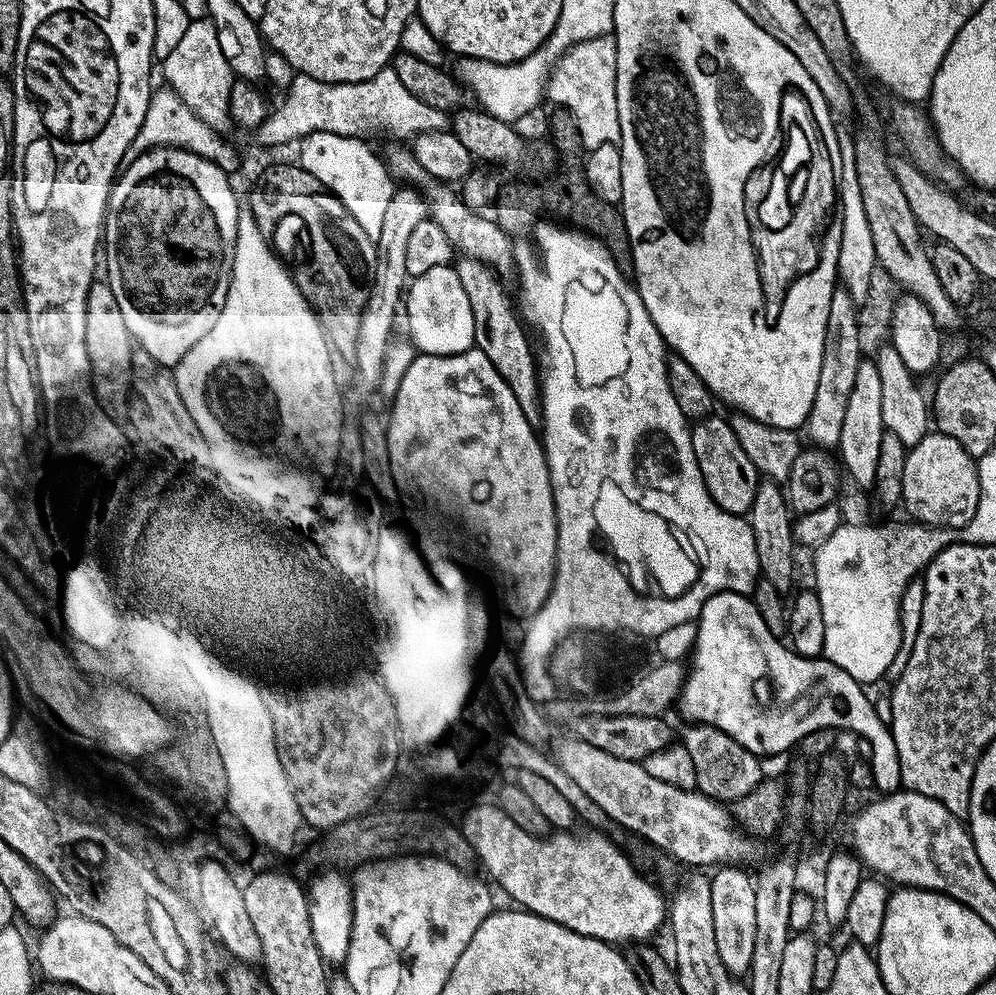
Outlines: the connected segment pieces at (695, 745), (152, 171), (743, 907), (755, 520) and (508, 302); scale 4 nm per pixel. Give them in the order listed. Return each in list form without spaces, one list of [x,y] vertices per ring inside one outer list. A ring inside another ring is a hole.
[[[693,723],[684,732],[682,746],[694,761],[695,791],[721,802],[735,802],[760,784],[761,761],[750,750],[746,750],[730,734],[718,730],[713,724]]]
[[[152,148],[135,157],[131,163],[119,173],[118,179],[113,183],[112,192],[108,195],[108,213],[104,216],[102,229],[102,247],[109,262],[107,284],[114,290],[114,298],[118,298],[122,318],[126,318],[126,326],[130,330],[133,341],[160,365],[175,366],[201,338],[206,338],[206,334],[210,334],[214,322],[218,322],[218,314],[222,314],[224,303],[228,297],[228,287],[232,281],[232,263],[234,262],[234,250],[238,238],[238,218],[242,211],[242,204],[240,205],[236,201],[236,192],[232,189],[231,182],[228,181],[231,180],[229,173],[222,171],[213,160],[207,160],[186,148]]]
[[[720,866],[711,873],[710,898],[714,914],[714,943],[718,946],[718,955],[730,974],[737,978],[747,977],[752,971],[754,958],[754,934],[758,921],[754,915],[756,882],[753,873],[743,872],[740,866]]]
[[[769,478],[761,479],[758,490],[754,494],[752,508],[746,513],[746,519],[754,534],[754,544],[758,550],[758,566],[763,579],[768,580],[779,592],[791,593],[792,579],[796,576],[798,545],[794,513],[788,503],[785,489],[777,481]]]
[[[461,255],[454,267],[458,282],[462,282],[462,290],[466,290],[466,298],[470,298],[470,314],[474,314],[475,347],[486,354],[490,362],[494,362],[494,370],[498,370],[506,386],[514,390],[514,398],[518,398],[526,418],[533,426],[539,425],[542,420],[542,376],[538,371],[537,357],[536,360],[532,357],[532,348],[524,333],[525,321],[514,300],[512,305],[512,300],[504,289],[505,281],[488,264],[470,256]]]

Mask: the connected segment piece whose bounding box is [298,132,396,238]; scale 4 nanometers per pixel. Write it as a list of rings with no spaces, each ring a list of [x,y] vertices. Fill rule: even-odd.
[[[315,132],[299,141],[298,163],[338,197],[342,207],[352,212],[362,230],[374,238],[382,230],[382,218],[386,215],[386,206],[390,206],[396,184],[383,159],[379,159],[364,143],[363,139],[355,136]]]

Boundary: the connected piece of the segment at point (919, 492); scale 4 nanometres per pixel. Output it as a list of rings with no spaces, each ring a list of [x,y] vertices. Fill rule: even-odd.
[[[939,430],[929,431],[928,436],[922,438],[922,442],[908,449],[906,470],[902,470],[902,494],[903,507],[908,507],[913,521],[929,526],[964,527],[978,510],[980,470],[977,461],[964,449],[962,442],[958,442],[958,438],[950,438]]]

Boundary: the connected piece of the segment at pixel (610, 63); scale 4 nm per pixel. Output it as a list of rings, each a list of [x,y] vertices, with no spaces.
[[[615,35],[590,38],[568,49],[548,78],[547,99],[553,100],[556,108],[564,108],[574,118],[580,131],[580,143],[591,150],[598,146],[616,144],[620,139],[618,126],[618,94],[616,71],[618,50]]]

